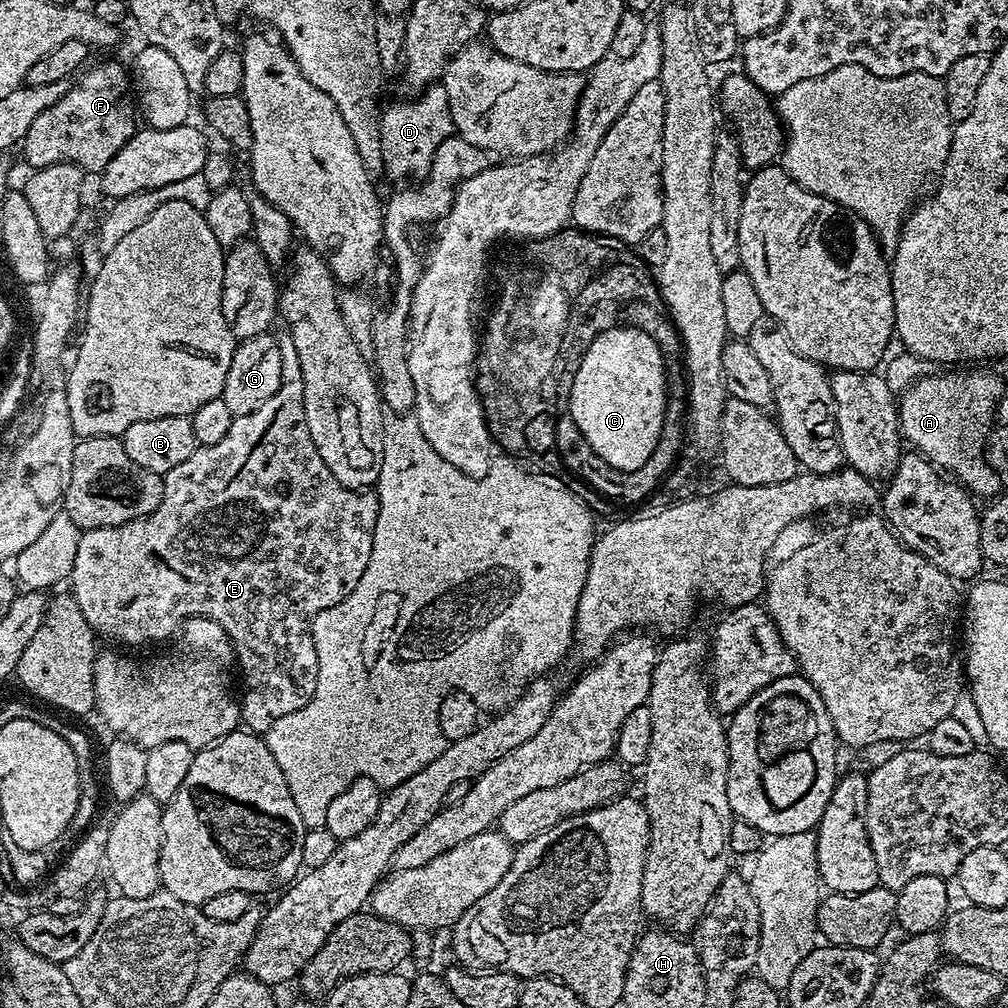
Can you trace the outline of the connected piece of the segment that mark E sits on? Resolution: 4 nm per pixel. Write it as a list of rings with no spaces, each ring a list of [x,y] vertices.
[[[291,338],[285,339],[281,343],[282,350],[282,383],[278,394],[274,394],[274,398],[270,398],[270,402],[262,402],[262,406],[258,406],[258,410],[254,410],[254,414],[246,414],[245,416],[235,417],[230,426],[230,430],[226,430],[226,438],[222,438],[222,442],[214,442],[214,446],[200,446],[194,454],[190,454],[190,458],[186,458],[186,462],[182,462],[178,466],[174,466],[174,470],[163,473],[164,477],[164,497],[158,506],[158,510],[154,510],[149,516],[145,516],[143,520],[132,520],[128,524],[122,526],[114,526],[113,528],[90,528],[80,533],[80,541],[78,542],[78,554],[74,554],[74,566],[70,577],[70,594],[78,602],[78,610],[82,610],[82,618],[86,618],[86,622],[92,627],[92,631],[97,637],[113,640],[116,644],[129,644],[130,647],[136,648],[139,644],[152,644],[155,640],[168,640],[172,635],[177,635],[178,629],[183,625],[184,621],[190,616],[205,616],[214,622],[218,622],[218,626],[222,626],[222,630],[226,630],[226,634],[232,640],[234,649],[234,660],[238,665],[238,672],[244,675],[244,696],[242,692],[242,720],[245,725],[253,733],[267,733],[268,727],[274,722],[278,722],[278,718],[286,718],[286,714],[294,714],[294,710],[302,710],[306,706],[306,702],[310,702],[310,698],[316,689],[318,682],[318,654],[314,650],[314,638],[312,637],[311,623],[314,617],[326,610],[330,606],[334,606],[338,602],[342,602],[350,594],[350,590],[354,590],[354,586],[358,586],[358,578],[362,578],[362,574],[366,570],[366,566],[370,562],[370,554],[374,546],[374,526],[378,522],[378,510],[380,509],[380,498],[372,490],[357,490],[355,488],[347,488],[342,486],[342,482],[338,482],[338,478],[334,478],[334,474],[330,474],[330,466],[326,466],[326,462],[322,462],[322,454],[318,454],[318,450],[314,446],[314,438],[310,438],[310,429],[306,427],[306,406],[304,405],[304,379],[302,378],[302,370],[298,362],[298,350],[294,350],[294,342]]]

